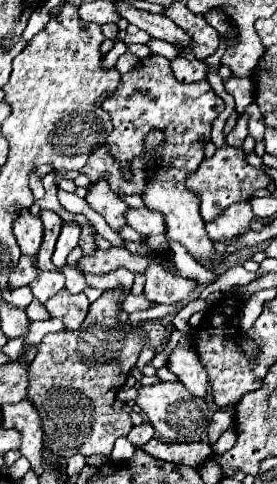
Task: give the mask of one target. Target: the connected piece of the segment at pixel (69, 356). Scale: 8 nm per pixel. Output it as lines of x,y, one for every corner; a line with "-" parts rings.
112,290
92,302
88,316
78,330
46,334
38,346
38,356
28,368
28,398
42,418
50,448
58,456
108,456
114,448
114,440
126,436
132,428
130,416
124,410
114,410
112,404
136,364
142,346
160,346
166,328
160,323
147,321
141,324
144,336
134,336
130,324
120,324
116,320
120,310
118,296
120,290

